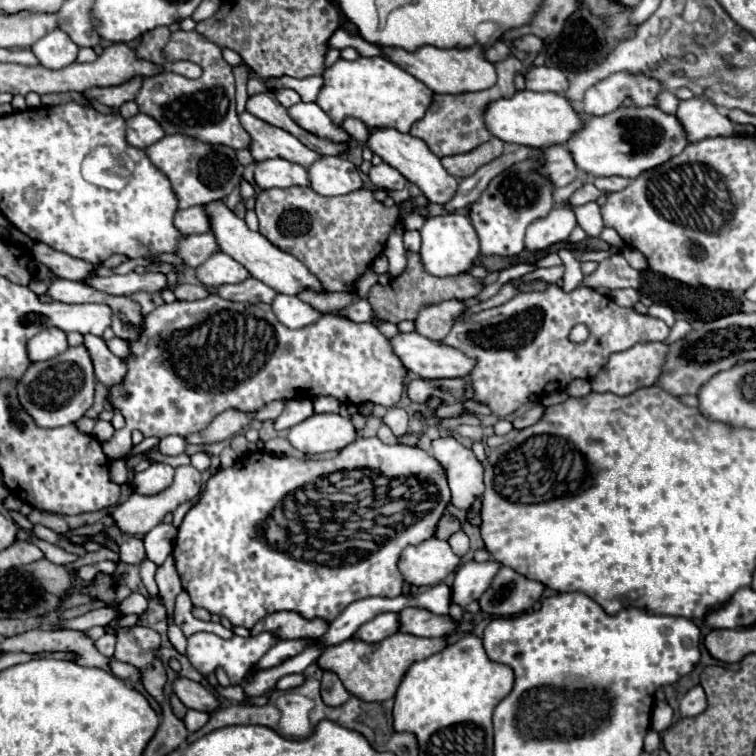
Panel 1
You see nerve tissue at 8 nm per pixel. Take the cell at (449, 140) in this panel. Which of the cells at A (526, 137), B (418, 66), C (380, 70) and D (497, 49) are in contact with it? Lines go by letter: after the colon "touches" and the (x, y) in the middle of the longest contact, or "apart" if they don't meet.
A: touches (485, 109)
B: touches (473, 91)
C: touches (423, 115)
D: touches (503, 59)

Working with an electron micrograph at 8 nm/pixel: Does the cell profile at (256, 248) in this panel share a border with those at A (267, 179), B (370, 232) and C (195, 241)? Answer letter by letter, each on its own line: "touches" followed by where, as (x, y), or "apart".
A: apart
B: touches (293, 256)
C: touches (215, 240)

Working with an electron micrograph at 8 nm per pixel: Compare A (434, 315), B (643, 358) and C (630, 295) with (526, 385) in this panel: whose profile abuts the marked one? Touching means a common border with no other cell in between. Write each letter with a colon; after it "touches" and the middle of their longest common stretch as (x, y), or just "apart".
A: touches (449, 331)
B: touches (625, 350)
C: touches (620, 304)

